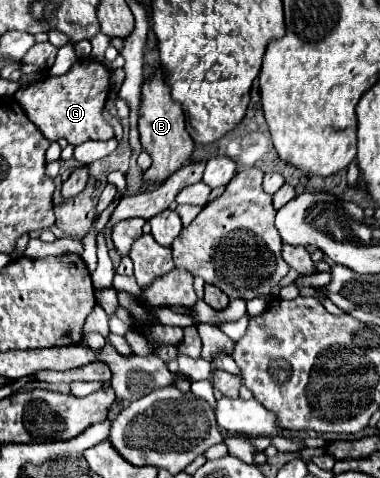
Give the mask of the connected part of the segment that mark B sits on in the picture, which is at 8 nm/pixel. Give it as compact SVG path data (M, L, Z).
M158 70L158 78L150 78L150 82L142 84L142 100L138 110L138 132L142 150L152 156L152 166L144 172L144 180L162 182L170 174L174 174L182 164L188 162L194 142L184 126L184 112L178 102L170 98L170 86L166 84L166 72Z

